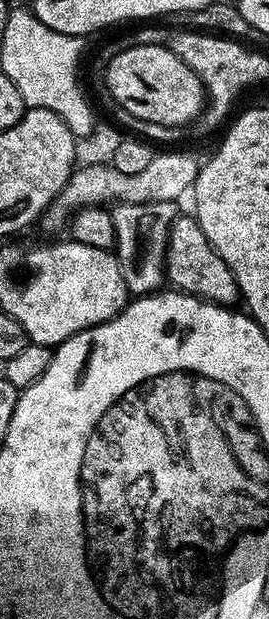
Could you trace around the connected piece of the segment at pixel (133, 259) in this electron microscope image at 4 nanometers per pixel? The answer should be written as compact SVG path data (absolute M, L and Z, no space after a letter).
M118 202L111 213L117 240L115 253L130 295L144 296L160 291L166 285L165 259L168 252L169 231L179 215L177 202L127 204Z

